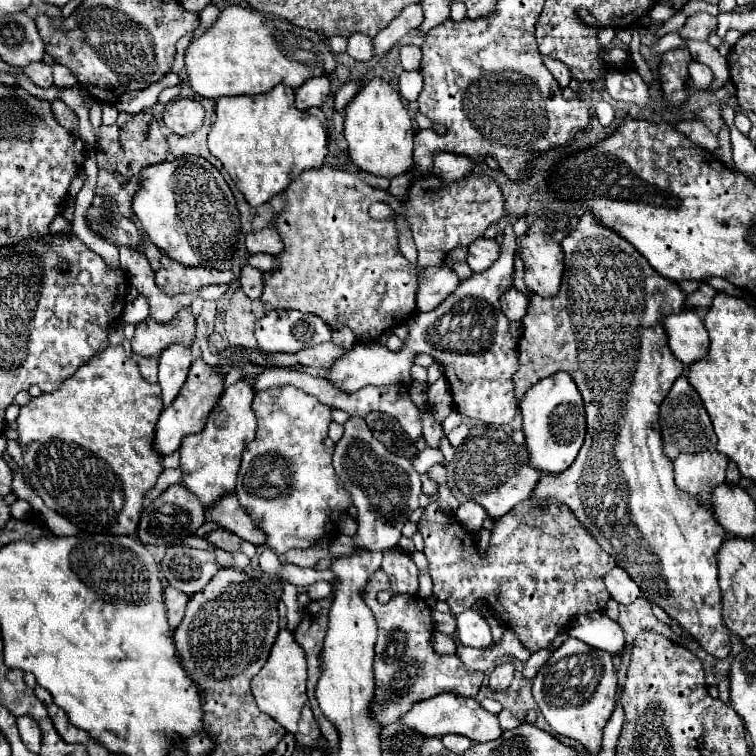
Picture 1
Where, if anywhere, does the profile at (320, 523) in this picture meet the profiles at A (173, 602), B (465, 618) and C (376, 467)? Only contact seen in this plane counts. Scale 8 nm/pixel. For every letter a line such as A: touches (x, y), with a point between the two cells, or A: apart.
A: apart
B: apart
C: touches (338, 476)

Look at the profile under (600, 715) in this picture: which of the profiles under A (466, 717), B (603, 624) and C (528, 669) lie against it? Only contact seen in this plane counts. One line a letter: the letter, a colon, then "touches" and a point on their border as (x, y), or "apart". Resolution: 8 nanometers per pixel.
A: apart
B: touches (590, 645)
C: touches (542, 665)

